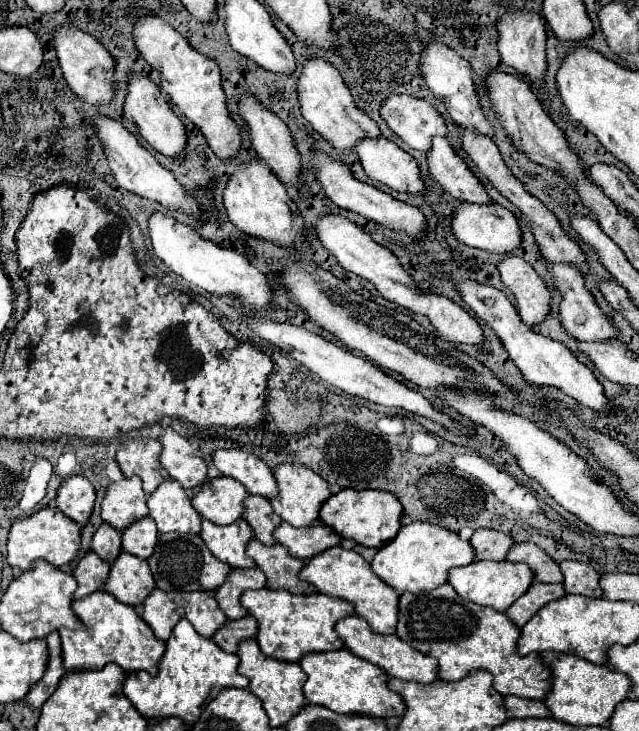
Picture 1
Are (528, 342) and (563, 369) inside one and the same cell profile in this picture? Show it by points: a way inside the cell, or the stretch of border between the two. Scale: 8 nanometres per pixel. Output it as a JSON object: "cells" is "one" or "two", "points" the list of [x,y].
{"cells":"one","points":[[547,355]]}

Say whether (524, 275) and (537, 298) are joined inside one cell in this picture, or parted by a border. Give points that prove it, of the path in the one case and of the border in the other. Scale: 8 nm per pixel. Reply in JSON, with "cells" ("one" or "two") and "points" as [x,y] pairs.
{"cells":"one","points":[[532,286]]}

